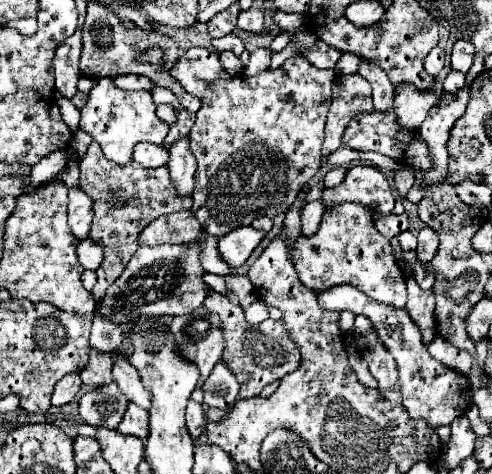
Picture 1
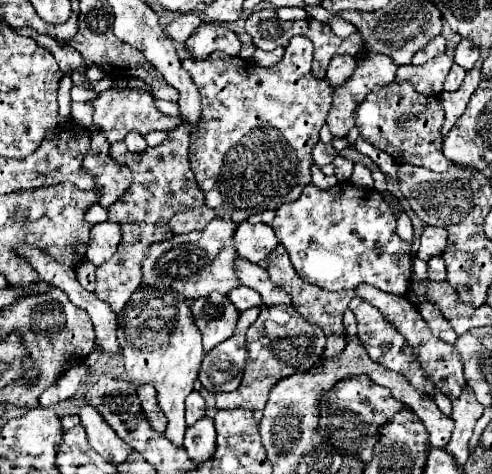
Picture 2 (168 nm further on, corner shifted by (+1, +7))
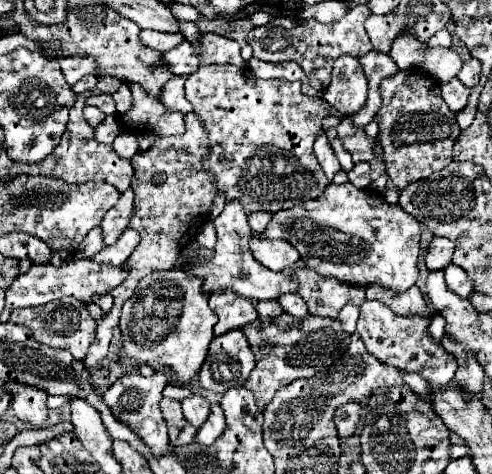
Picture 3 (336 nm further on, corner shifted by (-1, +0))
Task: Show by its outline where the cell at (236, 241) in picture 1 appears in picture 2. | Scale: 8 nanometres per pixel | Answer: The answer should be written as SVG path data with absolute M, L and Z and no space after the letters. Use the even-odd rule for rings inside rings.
M242 221L234 233L234 245L240 257L252 263L260 263L280 245L280 241L276 241L276 235L272 233L270 225L252 225L248 221Z

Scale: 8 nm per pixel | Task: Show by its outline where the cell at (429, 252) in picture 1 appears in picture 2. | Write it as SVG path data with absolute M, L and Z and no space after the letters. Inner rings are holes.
M426 227L420 239L420 247L418 247L418 259L428 261L434 255L442 255L444 253L444 245L446 245L448 233L442 227Z

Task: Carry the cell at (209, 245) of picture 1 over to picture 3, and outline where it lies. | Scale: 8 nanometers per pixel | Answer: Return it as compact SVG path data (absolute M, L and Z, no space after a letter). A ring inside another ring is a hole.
M286 292L286 294L280 294L276 300L280 302L282 310L284 310L286 314L294 316L294 318L304 318L304 316L308 314L308 312L306 312L306 304L304 304L304 300L302 300L296 292Z

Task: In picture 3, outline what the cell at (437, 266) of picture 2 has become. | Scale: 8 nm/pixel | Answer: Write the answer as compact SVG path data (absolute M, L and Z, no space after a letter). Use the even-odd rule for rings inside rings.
M450 264L450 266L444 270L444 278L446 278L448 288L450 288L454 294L466 298L466 296L472 292L470 278L466 276L466 272L462 272L462 268L458 268L458 266L454 266L454 264Z

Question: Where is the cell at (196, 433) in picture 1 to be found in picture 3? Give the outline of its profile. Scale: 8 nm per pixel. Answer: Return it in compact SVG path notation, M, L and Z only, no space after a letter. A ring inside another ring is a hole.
M192 394L190 398L184 398L184 400L182 400L182 412L184 412L184 418L186 418L194 428L200 428L200 426L206 422L206 418L208 418L210 404L208 404L206 398Z

